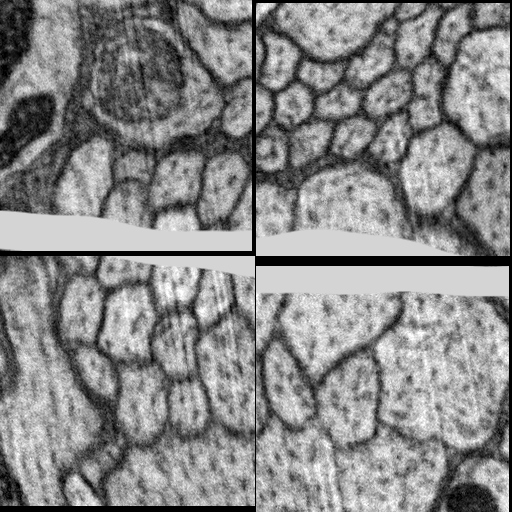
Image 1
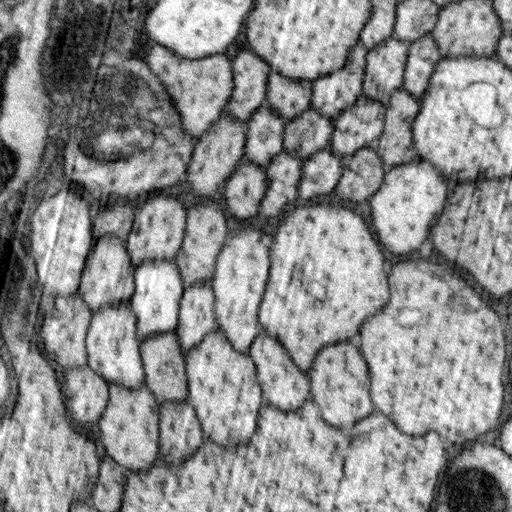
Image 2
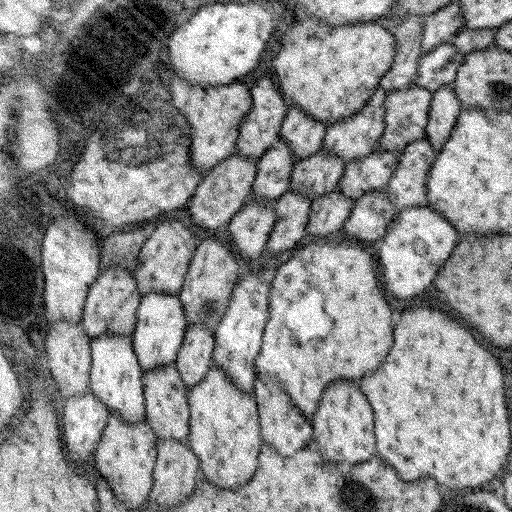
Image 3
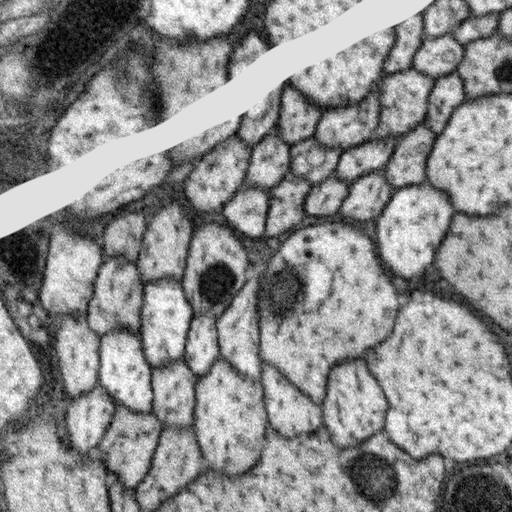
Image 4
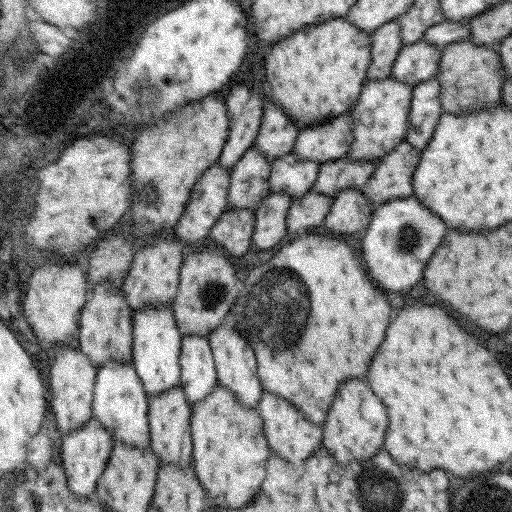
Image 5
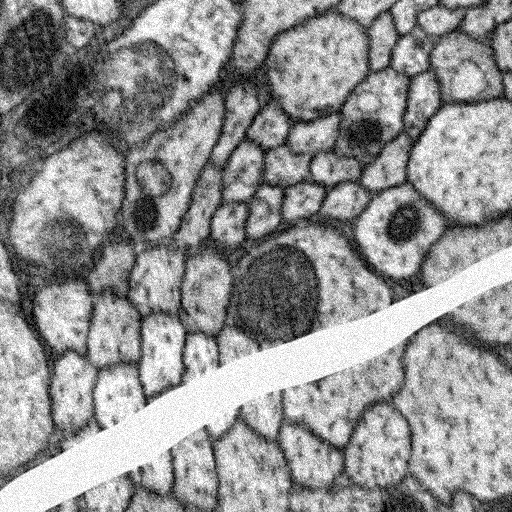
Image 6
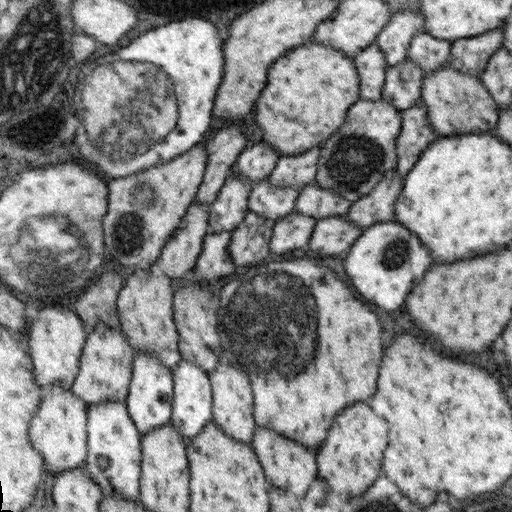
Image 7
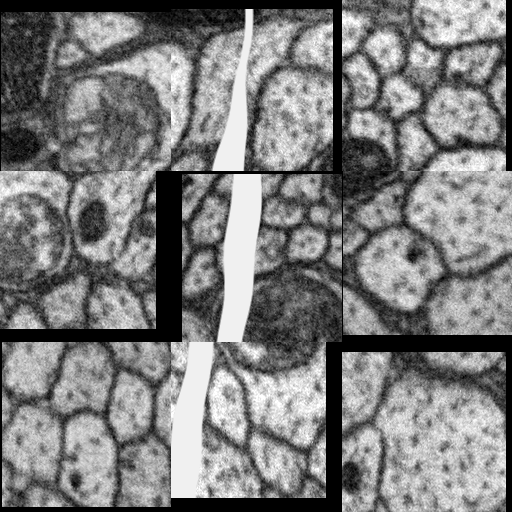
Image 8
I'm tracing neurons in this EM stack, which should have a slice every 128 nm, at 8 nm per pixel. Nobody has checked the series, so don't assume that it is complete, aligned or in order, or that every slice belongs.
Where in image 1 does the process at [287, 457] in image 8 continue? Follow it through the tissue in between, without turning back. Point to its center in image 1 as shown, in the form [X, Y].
[292, 400]

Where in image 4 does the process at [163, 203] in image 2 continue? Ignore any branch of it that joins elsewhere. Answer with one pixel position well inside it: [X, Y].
[167, 250]

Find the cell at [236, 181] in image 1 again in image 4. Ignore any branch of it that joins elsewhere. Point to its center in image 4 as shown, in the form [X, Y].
[217, 267]

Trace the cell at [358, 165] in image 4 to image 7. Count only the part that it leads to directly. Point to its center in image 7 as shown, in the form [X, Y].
[315, 201]

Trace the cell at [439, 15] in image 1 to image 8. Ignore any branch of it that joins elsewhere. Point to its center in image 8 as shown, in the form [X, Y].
[359, 161]

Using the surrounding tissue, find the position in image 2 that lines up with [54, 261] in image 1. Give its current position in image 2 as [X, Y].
[41, 262]

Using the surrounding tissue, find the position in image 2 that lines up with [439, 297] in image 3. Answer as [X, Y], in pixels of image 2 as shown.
[427, 263]

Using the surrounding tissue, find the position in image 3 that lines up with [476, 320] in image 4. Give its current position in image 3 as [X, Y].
[464, 347]

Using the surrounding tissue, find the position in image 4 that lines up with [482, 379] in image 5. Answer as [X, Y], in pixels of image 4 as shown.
[484, 382]

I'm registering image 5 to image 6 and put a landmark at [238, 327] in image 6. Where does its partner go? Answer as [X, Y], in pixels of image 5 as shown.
[233, 347]

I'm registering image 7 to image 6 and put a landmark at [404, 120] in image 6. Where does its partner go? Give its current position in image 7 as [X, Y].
[401, 143]

